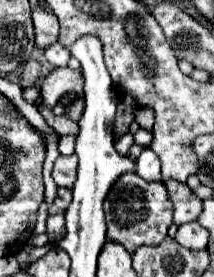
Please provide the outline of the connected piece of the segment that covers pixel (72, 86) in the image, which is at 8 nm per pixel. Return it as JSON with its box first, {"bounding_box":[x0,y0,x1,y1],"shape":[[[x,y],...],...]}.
{"bounding_box":[41,68,83,120],"shape":[[[55,68],[41,80],[41,104],[53,114],[79,120],[83,112],[83,76],[79,70]]]}

